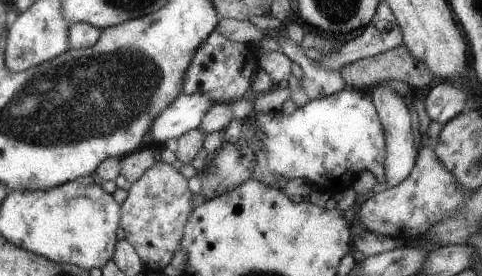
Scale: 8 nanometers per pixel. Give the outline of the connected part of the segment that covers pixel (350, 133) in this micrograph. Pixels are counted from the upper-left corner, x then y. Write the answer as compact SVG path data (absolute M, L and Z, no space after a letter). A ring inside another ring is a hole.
M342 86L341 90L332 95L310 100L294 113L254 112L245 119L233 118L226 126L224 142L214 153L214 161L209 170L200 175L202 181L201 194L210 200L223 191L234 189L248 180L258 180L274 186L281 177L290 179L306 179L311 185L319 185L331 193L340 192L352 187L352 180L361 171L370 171L379 183L387 179L385 160L388 159L388 139L386 127L382 122L374 98L368 90Z

